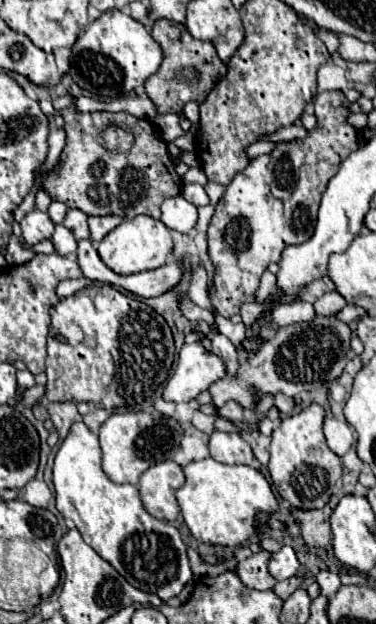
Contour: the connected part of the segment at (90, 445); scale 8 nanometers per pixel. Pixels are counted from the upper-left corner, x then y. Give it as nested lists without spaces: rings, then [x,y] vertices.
[[[74,422],[54,458],[56,508],[64,518],[72,518],[84,542],[108,560],[132,586],[158,594],[162,600],[178,596],[192,578],[186,546],[180,532],[150,516],[132,484],[114,484],[102,470],[100,444],[84,422]]]

